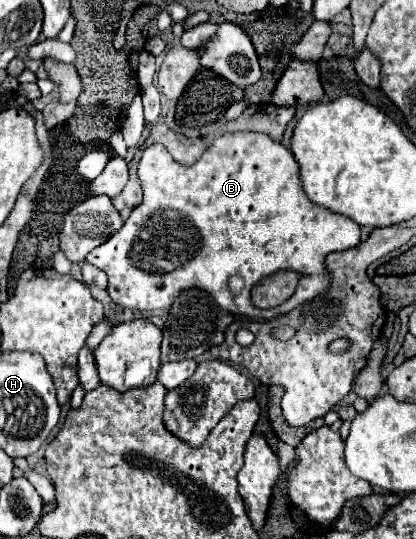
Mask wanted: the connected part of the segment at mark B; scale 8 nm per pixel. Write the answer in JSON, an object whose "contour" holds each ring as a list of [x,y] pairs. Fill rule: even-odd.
{"contour":[[[226,132],[216,138],[192,166],[178,164],[162,144],[150,144],[140,158],[138,178],[144,190],[142,202],[108,242],[86,256],[86,262],[108,274],[108,294],[124,308],[168,310],[184,290],[200,288],[208,292],[226,312],[244,314],[256,320],[270,320],[322,294],[328,288],[328,272],[324,268],[326,254],[354,248],[360,242],[360,226],[354,220],[334,214],[304,196],[298,178],[298,164],[292,152],[266,134]],[[278,270],[296,270],[304,274],[294,296],[272,310],[254,308],[250,302],[252,286],[260,278]],[[234,276],[239,276],[244,282],[242,292],[236,296],[229,287],[229,281]]]}

